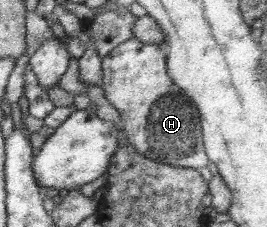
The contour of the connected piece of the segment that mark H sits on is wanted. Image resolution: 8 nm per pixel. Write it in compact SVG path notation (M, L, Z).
M132 37L114 47L102 61L103 79L101 87L111 105L119 112L121 132L137 153L149 159L177 167L199 170L207 167L210 159L204 150L200 113L191 98L169 77L166 68L166 52L158 44L143 43Z

